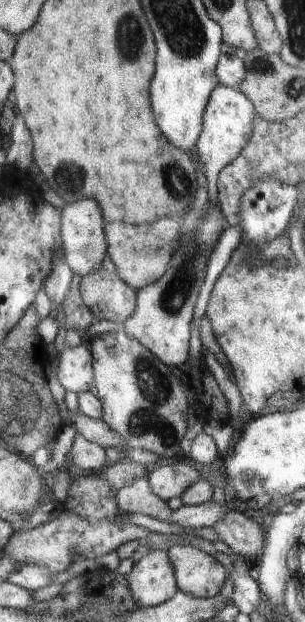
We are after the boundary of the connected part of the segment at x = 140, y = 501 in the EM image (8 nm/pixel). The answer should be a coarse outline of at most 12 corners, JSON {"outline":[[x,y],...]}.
{"outline":[[148,479],[118,492],[122,511],[170,522],[173,510]]}

